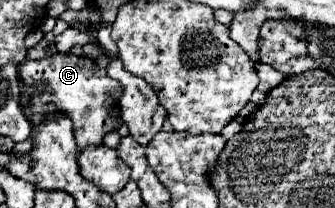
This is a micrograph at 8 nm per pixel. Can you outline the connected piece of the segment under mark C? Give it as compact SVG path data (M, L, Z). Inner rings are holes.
M54 53L50 57L30 61L24 59L18 65L18 79L22 85L36 87L36 85L46 85L40 93L34 93L26 119L36 127L42 125L46 115L52 113L66 113L72 119L72 131L76 137L78 151L86 149L88 145L102 145L102 139L106 133L116 131L122 123L118 115L112 115L110 109L116 109L122 97L122 85L112 79L106 69L100 69L94 59L84 57L84 55L72 55L72 53Z

